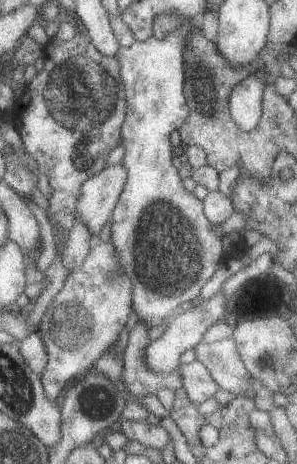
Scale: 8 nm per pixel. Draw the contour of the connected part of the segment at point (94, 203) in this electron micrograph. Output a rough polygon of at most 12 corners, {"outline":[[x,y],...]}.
{"outline":[[105,166],[80,185],[76,219],[90,235],[109,219],[125,168]]}

